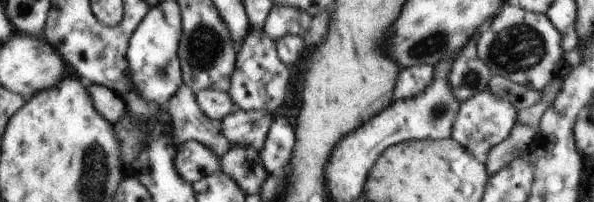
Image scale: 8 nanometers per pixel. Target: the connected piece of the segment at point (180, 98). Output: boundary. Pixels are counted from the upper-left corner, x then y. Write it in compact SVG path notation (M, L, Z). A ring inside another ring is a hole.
M184 83L168 99L166 112L171 118L171 134L175 145L200 141L218 156L230 148L231 142L221 132L221 119L208 118L198 106L195 92Z

